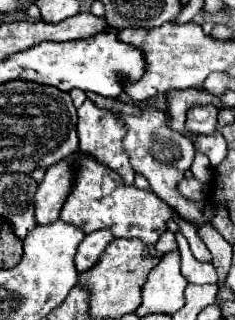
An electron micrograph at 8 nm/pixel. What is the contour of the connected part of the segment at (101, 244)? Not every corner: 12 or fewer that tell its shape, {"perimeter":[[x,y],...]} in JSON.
{"perimeter":[[89,233],[77,247],[77,273],[91,269],[113,235]]}

